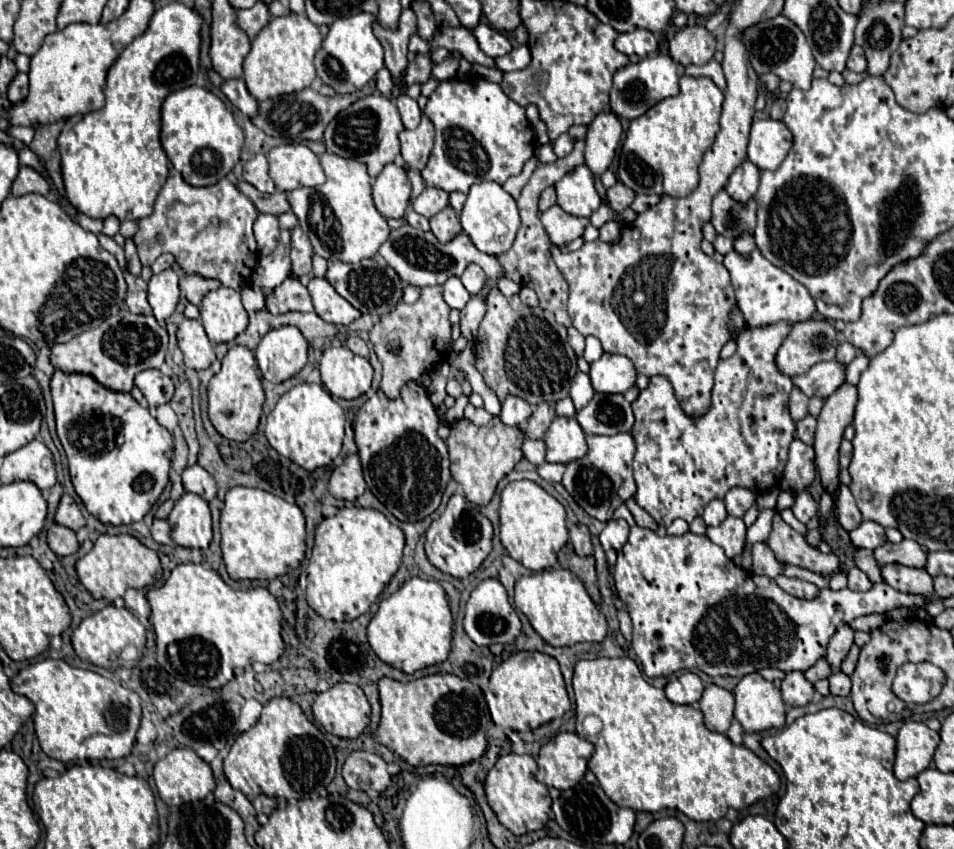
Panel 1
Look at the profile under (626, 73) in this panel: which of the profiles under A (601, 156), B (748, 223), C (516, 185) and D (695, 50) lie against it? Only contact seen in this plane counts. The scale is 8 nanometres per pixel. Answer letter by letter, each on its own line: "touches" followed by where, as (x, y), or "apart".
A: touches (617, 116)
B: apart
C: apart
D: touches (673, 59)

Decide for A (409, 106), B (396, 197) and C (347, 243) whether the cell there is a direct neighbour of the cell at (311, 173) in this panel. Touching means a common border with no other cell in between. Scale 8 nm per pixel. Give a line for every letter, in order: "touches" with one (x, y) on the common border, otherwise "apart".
A: apart
B: apart
C: touches (316, 186)

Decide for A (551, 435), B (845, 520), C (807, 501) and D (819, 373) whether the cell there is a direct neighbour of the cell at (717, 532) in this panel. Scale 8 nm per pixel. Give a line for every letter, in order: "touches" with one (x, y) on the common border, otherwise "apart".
A: apart
B: apart
C: apart
D: apart

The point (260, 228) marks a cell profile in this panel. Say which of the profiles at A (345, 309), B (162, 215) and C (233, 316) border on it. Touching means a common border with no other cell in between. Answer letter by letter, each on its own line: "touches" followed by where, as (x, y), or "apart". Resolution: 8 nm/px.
A: apart
B: touches (252, 229)
C: apart

